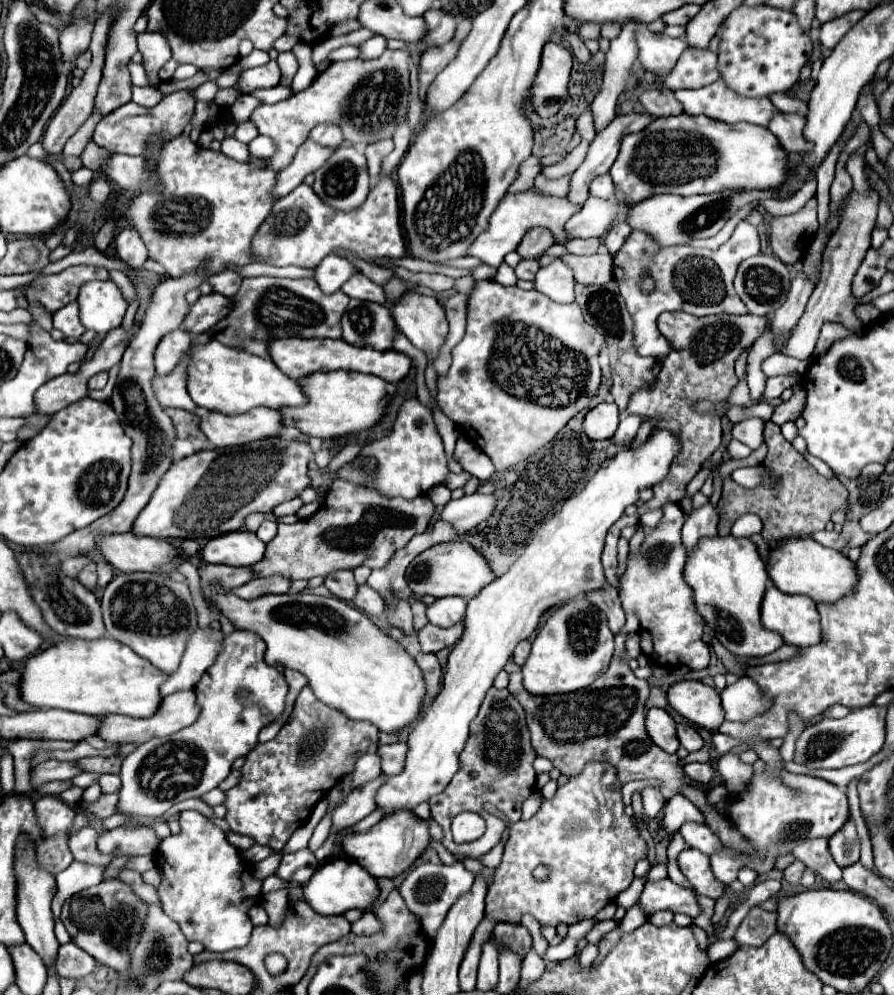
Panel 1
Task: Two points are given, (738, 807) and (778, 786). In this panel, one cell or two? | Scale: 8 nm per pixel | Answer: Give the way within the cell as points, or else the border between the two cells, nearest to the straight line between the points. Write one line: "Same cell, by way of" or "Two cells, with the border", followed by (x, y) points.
Same cell, by way of (757, 797)

